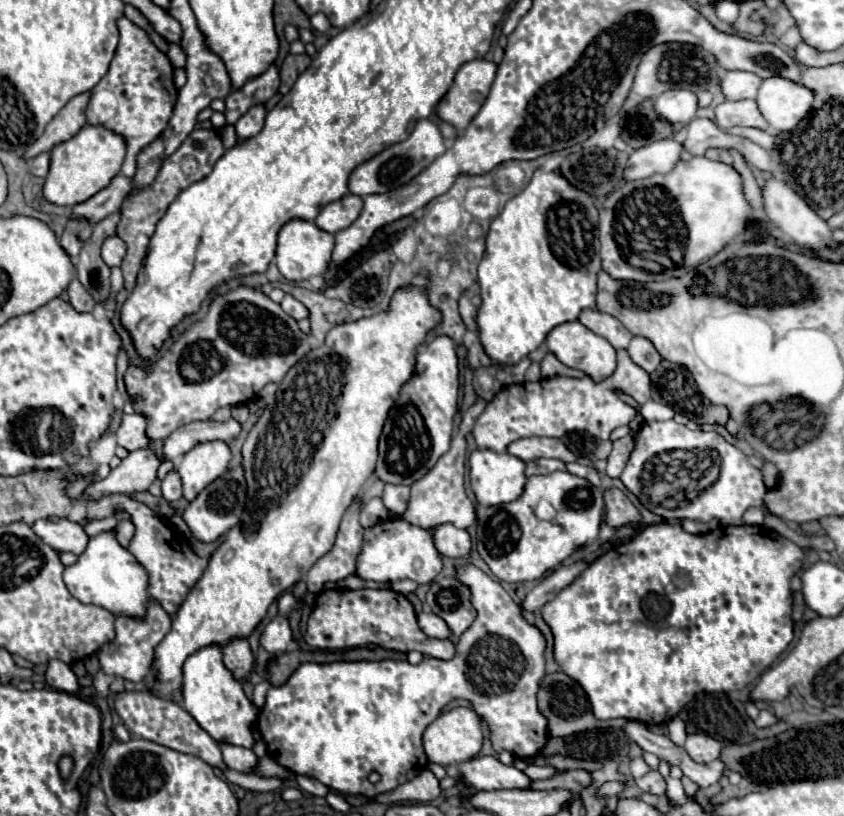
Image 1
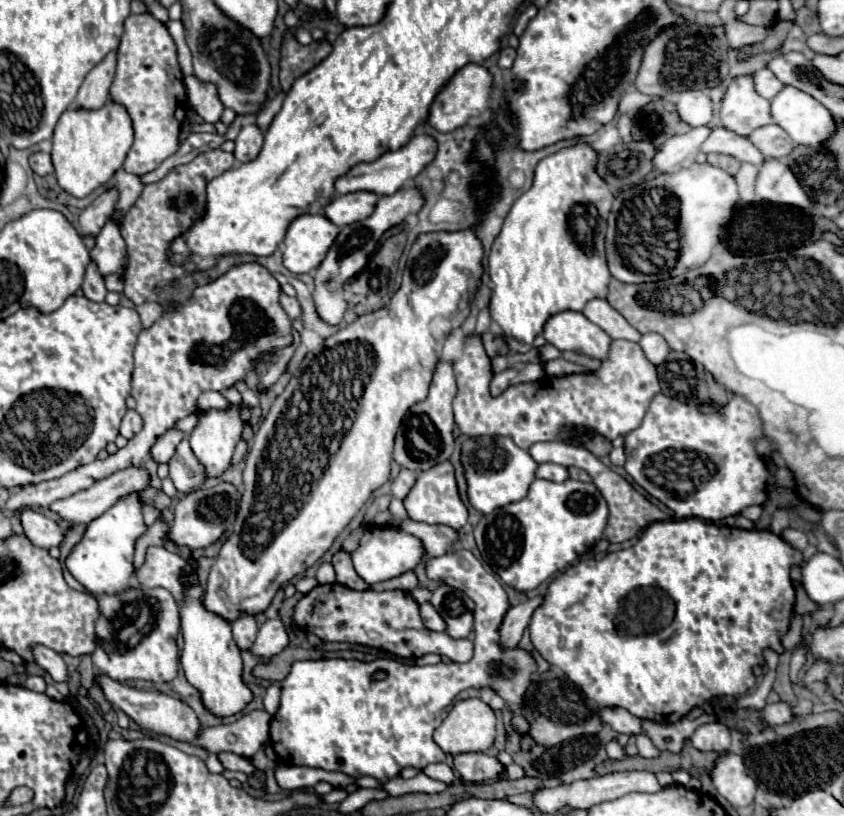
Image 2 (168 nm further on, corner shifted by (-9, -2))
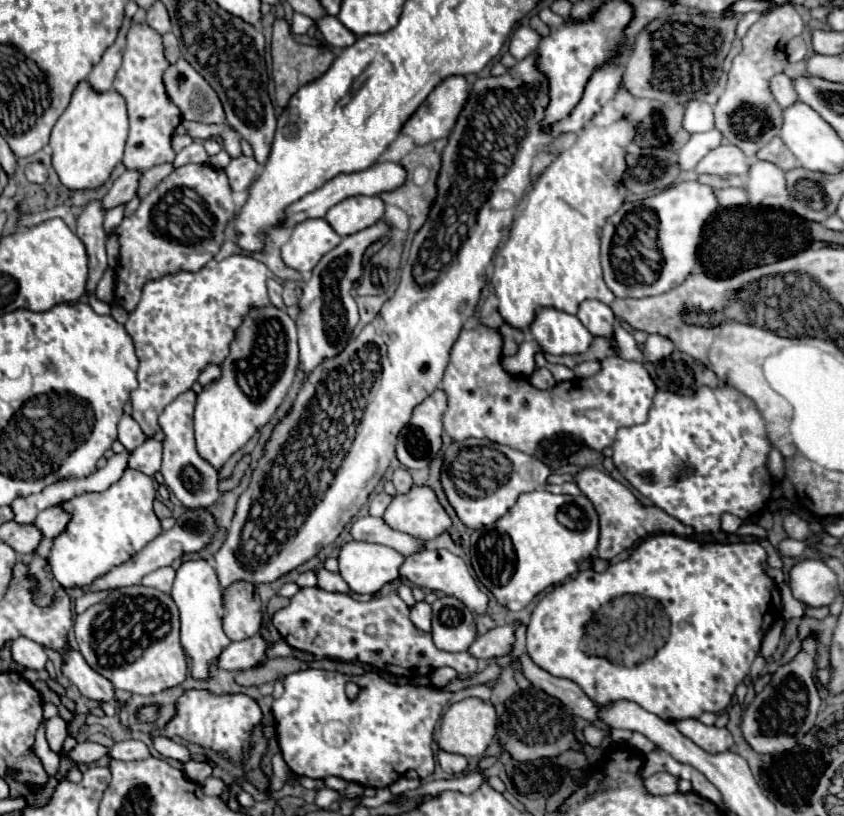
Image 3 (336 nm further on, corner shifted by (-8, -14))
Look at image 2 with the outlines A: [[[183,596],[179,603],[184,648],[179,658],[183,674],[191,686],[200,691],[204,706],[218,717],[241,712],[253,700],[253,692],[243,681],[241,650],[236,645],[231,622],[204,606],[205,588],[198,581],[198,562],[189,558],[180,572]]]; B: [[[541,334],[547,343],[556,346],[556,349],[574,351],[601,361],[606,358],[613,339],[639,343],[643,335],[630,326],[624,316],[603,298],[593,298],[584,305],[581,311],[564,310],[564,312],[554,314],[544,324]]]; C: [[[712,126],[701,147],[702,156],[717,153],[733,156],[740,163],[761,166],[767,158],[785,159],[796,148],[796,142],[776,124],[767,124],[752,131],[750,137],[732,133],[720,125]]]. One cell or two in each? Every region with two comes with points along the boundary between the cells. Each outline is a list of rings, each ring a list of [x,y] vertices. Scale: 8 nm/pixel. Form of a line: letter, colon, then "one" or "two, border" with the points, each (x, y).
A: one
B: two, border (581, 310), (581, 313), (589, 321), (595, 323), (609, 337), (613, 338)
C: two, border (749, 137), (749, 141), (766, 158)

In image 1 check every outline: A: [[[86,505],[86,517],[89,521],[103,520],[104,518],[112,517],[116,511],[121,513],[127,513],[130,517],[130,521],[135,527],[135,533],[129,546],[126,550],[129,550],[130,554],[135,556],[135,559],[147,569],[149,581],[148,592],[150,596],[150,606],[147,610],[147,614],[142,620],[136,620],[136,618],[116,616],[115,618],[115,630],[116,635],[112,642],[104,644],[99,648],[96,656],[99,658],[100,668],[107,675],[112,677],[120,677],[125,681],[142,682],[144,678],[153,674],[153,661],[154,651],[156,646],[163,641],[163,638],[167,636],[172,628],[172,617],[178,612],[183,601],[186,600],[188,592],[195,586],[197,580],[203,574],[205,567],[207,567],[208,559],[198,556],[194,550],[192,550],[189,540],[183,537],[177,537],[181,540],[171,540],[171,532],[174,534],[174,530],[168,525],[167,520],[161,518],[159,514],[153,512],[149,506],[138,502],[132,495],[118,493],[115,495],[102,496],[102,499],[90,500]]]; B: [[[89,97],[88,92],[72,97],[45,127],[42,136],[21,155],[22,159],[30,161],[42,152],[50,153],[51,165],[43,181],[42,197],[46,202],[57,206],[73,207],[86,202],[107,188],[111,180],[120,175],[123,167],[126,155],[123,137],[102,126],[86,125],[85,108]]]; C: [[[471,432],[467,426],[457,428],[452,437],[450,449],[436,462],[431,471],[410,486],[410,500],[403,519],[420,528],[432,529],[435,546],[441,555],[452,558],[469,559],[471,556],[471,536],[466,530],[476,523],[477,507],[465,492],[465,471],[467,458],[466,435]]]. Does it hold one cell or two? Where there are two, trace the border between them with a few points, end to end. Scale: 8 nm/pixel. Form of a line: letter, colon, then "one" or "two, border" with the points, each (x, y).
A: two, border (150, 599), (154, 599), (171, 617)
B: two, border (86, 125), (69, 139), (59, 143), (50, 153)
C: two, border (432, 529), (436, 525), (443, 523), (452, 523), (457, 527), (465, 529)

